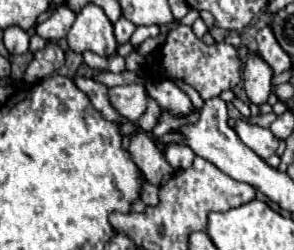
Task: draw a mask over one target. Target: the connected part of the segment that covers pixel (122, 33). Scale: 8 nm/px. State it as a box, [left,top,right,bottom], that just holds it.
[114,16,136,44]

